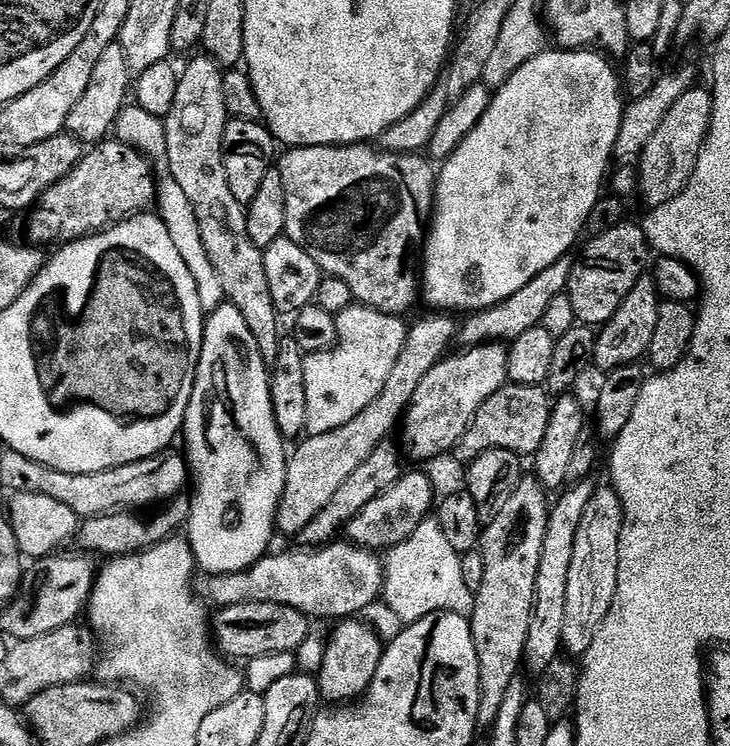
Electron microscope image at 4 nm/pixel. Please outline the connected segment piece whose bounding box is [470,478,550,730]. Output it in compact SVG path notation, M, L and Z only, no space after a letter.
M524 478L521 479L514 494L510 494L510 498L504 503L500 513L493 520L487 521L482 532L485 577L481 589L474 594L470 623L474 650L478 650L478 666L480 667L480 701L476 722L484 730L491 729L492 723L498 718L498 710L502 710L502 698L506 698L506 690L510 690L510 682L517 680L522 672L526 638L530 634L530 618L536 601L538 562L542 562L542 542L546 538L549 511L550 496L546 489L540 485L539 480Z

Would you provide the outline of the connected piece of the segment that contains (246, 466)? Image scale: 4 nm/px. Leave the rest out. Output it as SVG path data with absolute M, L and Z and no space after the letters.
M226 302L218 310L207 313L204 321L204 337L202 338L200 361L198 362L190 406L186 410L182 440L188 443L186 459L190 473L190 495L192 497L192 509L188 519L186 539L192 548L197 569L201 573L210 576L233 575L235 572L245 572L247 568L257 564L262 557L269 555L271 548L268 547L272 544L272 535L277 535L276 515L278 514L278 506L282 498L282 490L286 486L289 453L287 451L284 452L286 439L281 435L278 426L275 424L274 408L271 404L269 365L265 364L262 354L258 350L258 342L254 342L254 334L250 334L250 326L246 326L246 318L242 318L242 314L238 314L238 310L230 303Z

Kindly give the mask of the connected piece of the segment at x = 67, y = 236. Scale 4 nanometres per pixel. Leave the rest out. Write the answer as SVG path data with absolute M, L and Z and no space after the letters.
M117 138L97 143L80 157L78 166L40 196L31 209L28 236L33 245L63 246L82 240L149 211L158 200L158 176L148 157Z

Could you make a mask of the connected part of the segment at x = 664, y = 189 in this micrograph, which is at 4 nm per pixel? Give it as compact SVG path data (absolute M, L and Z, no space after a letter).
M694 86L681 96L670 113L666 114L662 126L650 140L650 146L646 146L644 153L638 157L640 177L638 196L648 203L649 209L670 202L690 182L694 174L694 166L704 146L704 140L709 136L712 114L712 95L707 89L700 89L700 86Z

